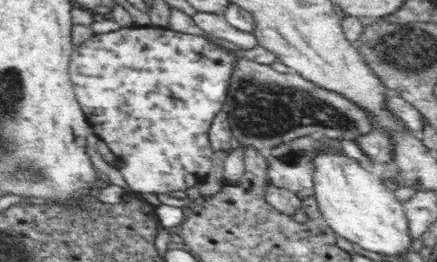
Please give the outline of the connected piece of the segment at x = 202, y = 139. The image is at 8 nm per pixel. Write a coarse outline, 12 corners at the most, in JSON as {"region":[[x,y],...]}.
{"region":[[159,27],[93,34],[68,72],[132,191],[196,186],[237,59]]}

